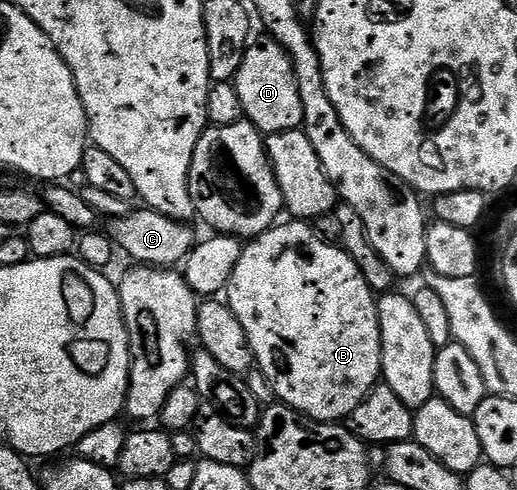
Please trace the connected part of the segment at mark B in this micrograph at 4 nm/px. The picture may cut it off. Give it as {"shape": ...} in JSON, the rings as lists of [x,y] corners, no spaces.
{"shape":[[[276,223],[244,247],[241,262],[227,283],[225,300],[237,314],[237,322],[245,326],[258,371],[269,378],[276,397],[308,420],[343,422],[383,375],[377,296],[342,247],[326,244],[310,223],[283,223]]]}

